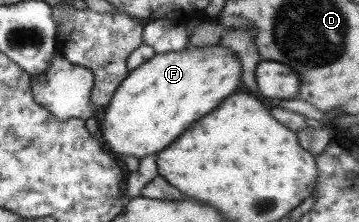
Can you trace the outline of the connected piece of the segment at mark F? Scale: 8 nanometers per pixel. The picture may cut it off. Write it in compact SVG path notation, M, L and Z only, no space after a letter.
M223 45L187 47L179 52L154 54L137 68L128 71L106 104L105 114L99 126L105 150L115 157L134 156L138 160L147 154L163 150L167 144L171 144L171 140L175 140L183 130L187 130L195 120L199 120L199 116L209 114L213 108L217 108L217 104L223 98L237 92L241 88L239 74L241 74L239 59Z

